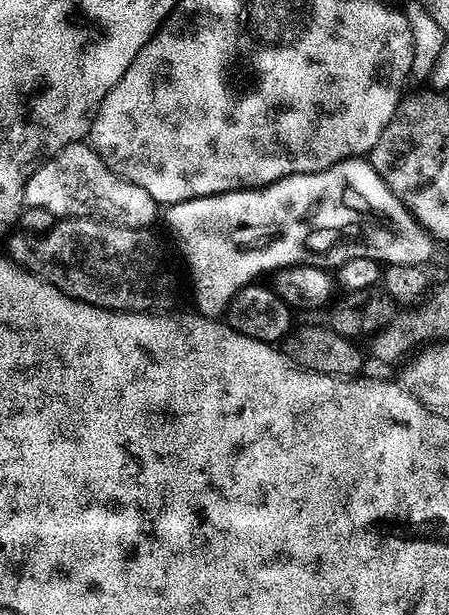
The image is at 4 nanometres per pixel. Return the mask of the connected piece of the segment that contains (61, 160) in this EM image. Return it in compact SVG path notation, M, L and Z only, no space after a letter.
M84 141L66 145L66 149L44 160L30 181L26 181L22 203L24 207L46 209L46 213L56 216L57 220L97 219L99 223L148 229L158 219L158 204L150 193L115 175L95 149Z

